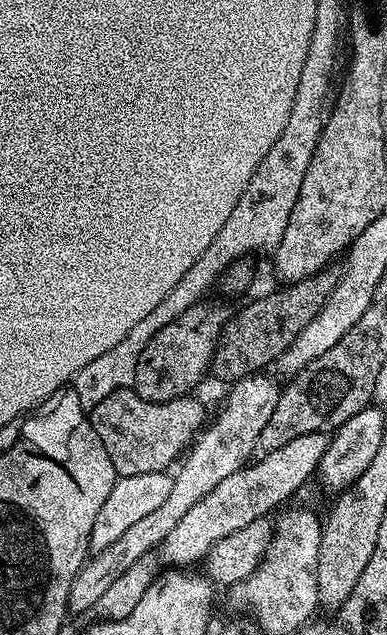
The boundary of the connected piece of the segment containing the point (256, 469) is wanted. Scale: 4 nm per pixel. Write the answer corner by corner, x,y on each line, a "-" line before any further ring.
325,432
300,434
300,438
292,438
292,442
271,447
267,456
258,456
228,478
221,479
204,498
185,511
184,518
157,546
156,555
166,566
194,566
197,560
199,563
205,559
210,547
220,542
220,538
236,534
240,526
248,526
248,522
256,522
256,518
269,517
273,508
281,509
281,504
309,476
313,477
317,473
320,458
324,458
327,439

